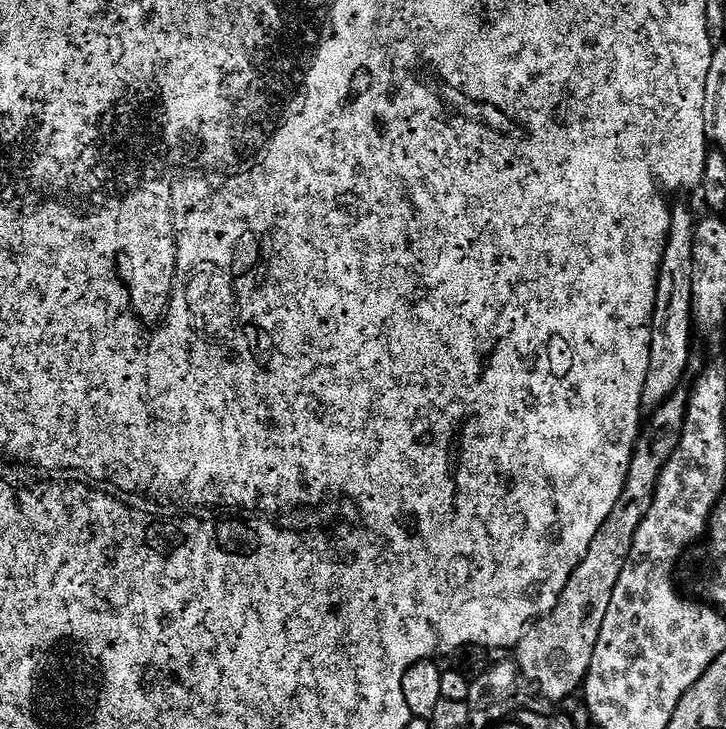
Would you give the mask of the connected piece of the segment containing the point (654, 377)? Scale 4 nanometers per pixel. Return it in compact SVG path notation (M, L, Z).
M675 205L672 208L672 221L670 222L670 234L666 242L666 250L662 254L660 269L656 275L656 297L654 298L654 310L652 311L652 333L650 334L650 370L646 370L646 386L642 390L641 409L651 414L656 411L662 402L666 402L681 387L680 379L688 372L688 362L692 358L692 336L694 340L694 325L692 322L692 295L694 286L694 230L697 217L692 217L692 212L686 205Z

